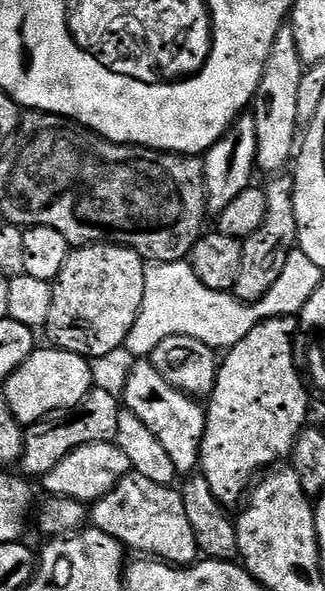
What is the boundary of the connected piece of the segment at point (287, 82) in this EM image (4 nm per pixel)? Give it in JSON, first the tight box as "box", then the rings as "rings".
{"box":[251,23,306,175],"rings":[[[287,23],[271,47],[263,79],[257,88],[256,98],[251,106],[251,116],[257,124],[257,163],[256,168],[268,175],[282,172],[285,164],[295,157],[295,146],[299,141],[299,126],[295,119],[295,102],[299,92],[299,79],[303,79],[306,66],[301,63],[299,47],[295,47],[295,35],[292,24]]]}

